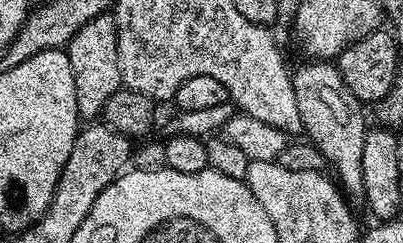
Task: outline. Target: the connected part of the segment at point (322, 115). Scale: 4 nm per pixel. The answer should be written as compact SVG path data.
M314 59L306 64L310 65L302 65L298 70L295 68L292 73L296 107L300 107L302 120L301 132L307 133L305 136L309 144L324 155L329 172L348 194L349 200L361 202L364 191L364 139L368 128L366 113L362 110L365 109L363 102L348 91L348 83L344 83L337 64L326 59Z

